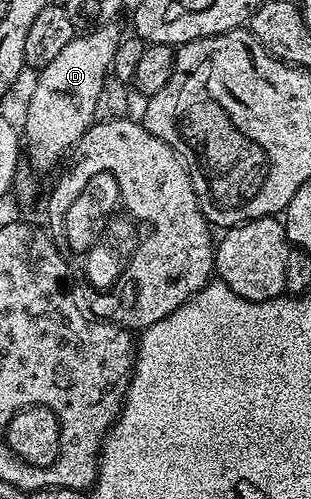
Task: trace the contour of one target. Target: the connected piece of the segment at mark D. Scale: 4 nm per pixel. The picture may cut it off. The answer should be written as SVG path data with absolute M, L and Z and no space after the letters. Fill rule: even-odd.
M105 25L89 30L87 33L77 34L58 52L58 57L50 61L50 65L39 68L36 84L32 87L32 96L28 99L28 108L24 111L24 127L22 125L22 139L26 144L26 155L32 158L34 166L40 169L48 169L60 158L67 156L75 148L76 144L95 120L95 106L98 93L110 78L112 62L116 47L120 44L121 32L115 31L115 26Z

